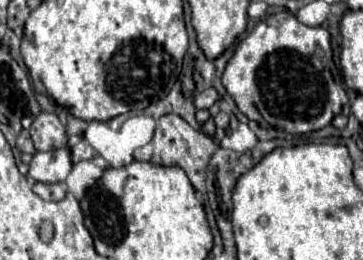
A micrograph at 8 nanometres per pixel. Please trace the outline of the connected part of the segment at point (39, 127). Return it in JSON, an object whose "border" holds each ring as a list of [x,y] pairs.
{"border":[[[42,112],[34,120],[34,124],[30,128],[30,136],[32,136],[32,142],[34,142],[34,146],[36,146],[38,152],[68,148],[66,128],[58,120],[58,116],[50,114],[50,112]]]}

